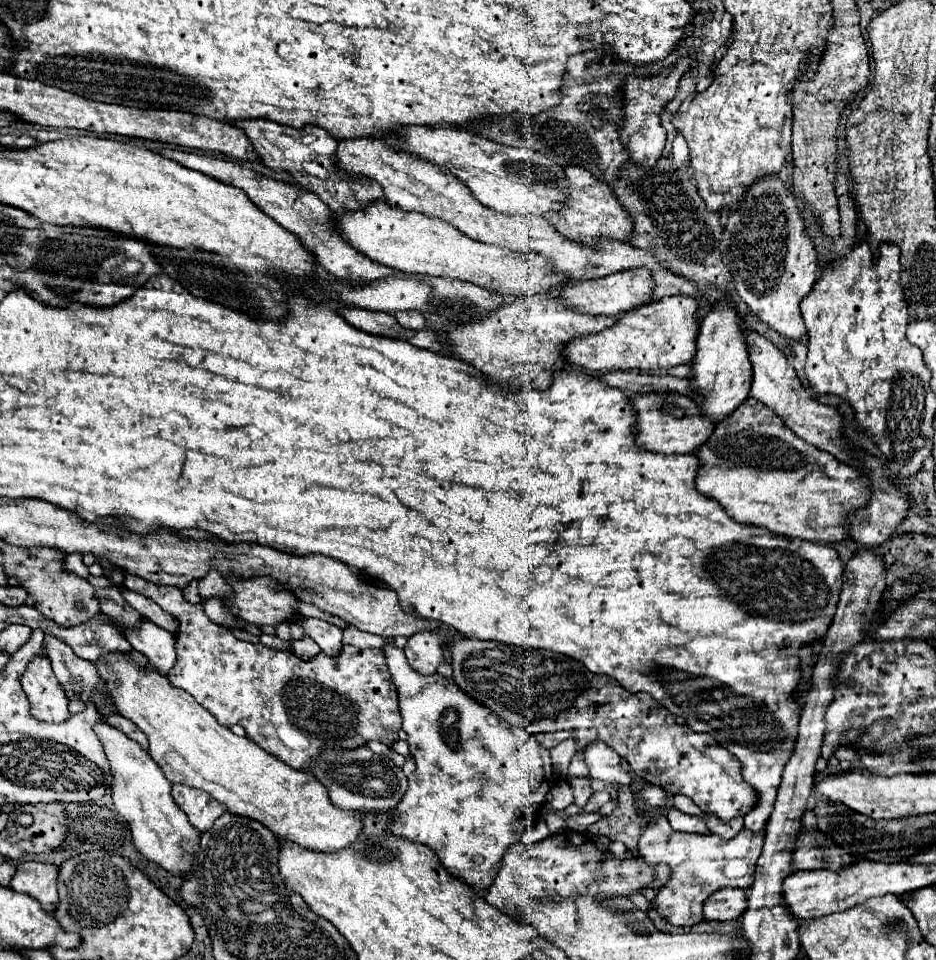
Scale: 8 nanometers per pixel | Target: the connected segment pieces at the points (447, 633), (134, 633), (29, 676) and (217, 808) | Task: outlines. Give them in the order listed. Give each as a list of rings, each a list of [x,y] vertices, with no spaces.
[[[441,625],[435,631],[415,633],[413,637],[409,637],[403,649],[409,665],[425,675],[435,673],[437,667],[445,661],[445,649],[455,635],[459,635],[459,631],[449,625]]]
[[[143,621],[139,629],[125,629],[127,641],[147,657],[147,661],[161,673],[163,677],[169,675],[169,671],[177,663],[175,653],[175,635],[157,627],[151,621]]]
[[[35,657],[29,661],[21,677],[21,685],[27,693],[27,699],[31,703],[31,715],[35,719],[61,723],[71,715],[69,699],[59,679],[55,679],[55,673],[51,671],[51,663],[47,657]]]
[[[183,783],[173,785],[173,799],[187,813],[189,823],[199,831],[207,831],[207,827],[211,827],[211,823],[227,811],[227,807],[223,807],[207,791]]]

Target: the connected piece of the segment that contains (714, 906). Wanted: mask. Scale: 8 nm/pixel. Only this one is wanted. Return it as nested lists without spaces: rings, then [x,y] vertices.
[[[723,889],[703,903],[703,917],[707,921],[733,921],[747,909],[747,895],[739,889]]]

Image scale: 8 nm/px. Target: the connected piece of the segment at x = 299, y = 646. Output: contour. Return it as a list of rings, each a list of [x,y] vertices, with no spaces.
[[[307,635],[303,639],[299,639],[299,641],[295,641],[291,647],[293,647],[295,655],[299,655],[301,659],[311,659],[311,657],[315,657],[321,651],[319,645],[313,639],[309,639]]]

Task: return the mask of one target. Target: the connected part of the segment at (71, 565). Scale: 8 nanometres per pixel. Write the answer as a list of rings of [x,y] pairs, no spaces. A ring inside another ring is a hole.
[[[67,555],[65,561],[63,561],[63,567],[65,567],[65,571],[69,571],[69,573],[73,573],[73,575],[79,575],[79,577],[83,577],[83,579],[89,577],[89,569],[83,565],[81,555]]]

